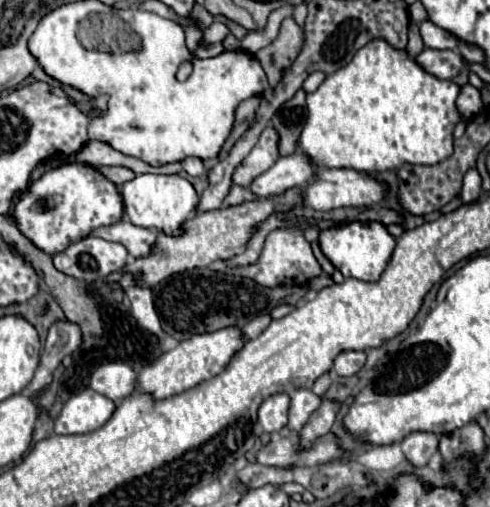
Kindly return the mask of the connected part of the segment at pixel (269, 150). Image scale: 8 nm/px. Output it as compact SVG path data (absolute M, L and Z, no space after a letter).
M267 125L265 131L261 133L257 145L251 149L251 153L235 167L233 185L245 187L245 185L249 185L249 181L253 181L261 173L265 173L279 159L277 141L279 141L277 133L273 133L273 127Z

